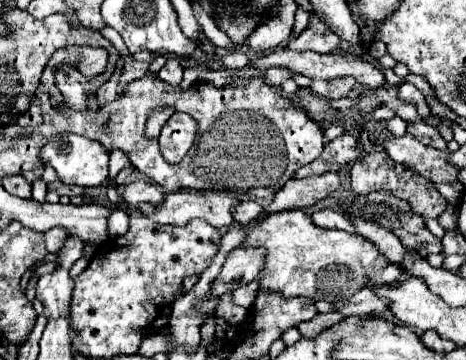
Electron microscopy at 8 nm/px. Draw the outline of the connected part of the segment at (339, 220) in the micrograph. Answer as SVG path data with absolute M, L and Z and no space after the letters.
M329 208L317 210L311 218L321 228L337 228L337 230L345 230L345 232L355 232L353 224L343 214L335 212L335 210L329 210Z

